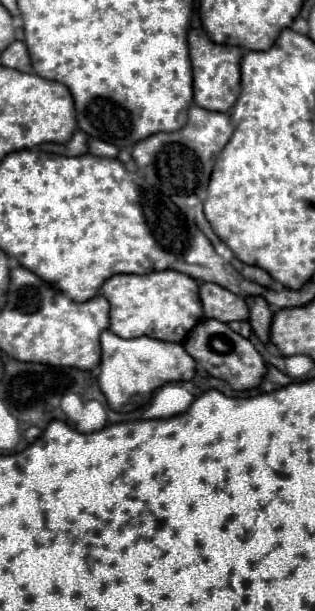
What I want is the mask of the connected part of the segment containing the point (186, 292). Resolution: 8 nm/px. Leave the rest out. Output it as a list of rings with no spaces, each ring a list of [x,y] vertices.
[[[176,270],[150,272],[144,276],[116,274],[104,282],[102,296],[110,302],[108,330],[122,338],[154,336],[156,340],[180,344],[186,340],[194,324],[198,324],[198,320],[202,318],[198,280]]]

